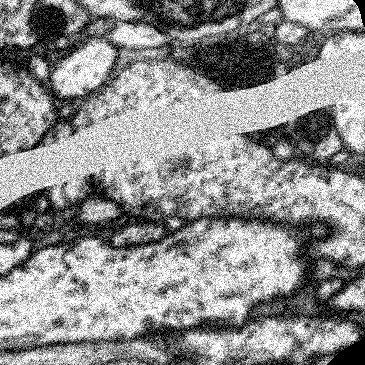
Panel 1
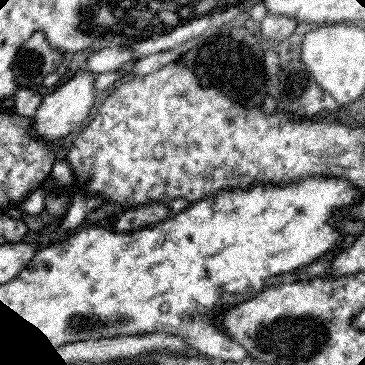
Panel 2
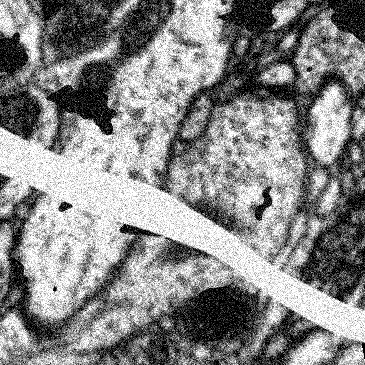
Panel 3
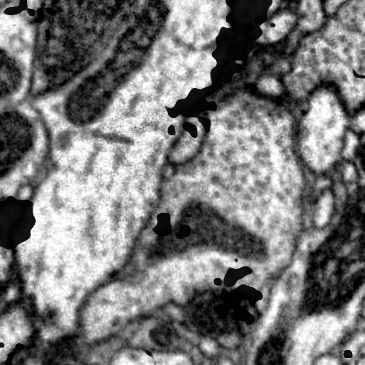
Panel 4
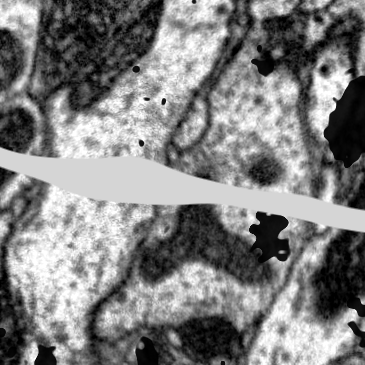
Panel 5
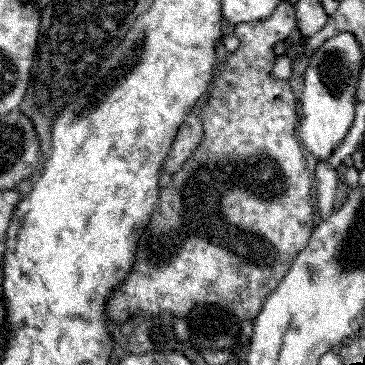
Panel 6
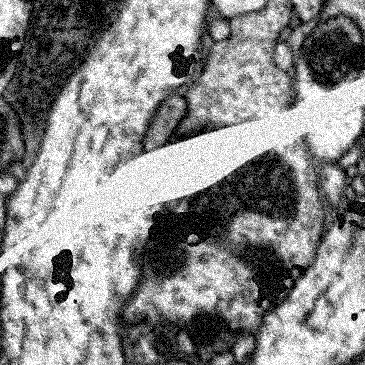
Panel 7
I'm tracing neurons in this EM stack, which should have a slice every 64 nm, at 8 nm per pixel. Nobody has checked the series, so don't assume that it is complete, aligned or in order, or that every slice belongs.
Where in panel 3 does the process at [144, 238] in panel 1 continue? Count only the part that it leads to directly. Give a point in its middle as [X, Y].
[198, 117]

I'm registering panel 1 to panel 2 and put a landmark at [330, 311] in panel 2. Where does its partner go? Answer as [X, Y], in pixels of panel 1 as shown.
[312, 352]

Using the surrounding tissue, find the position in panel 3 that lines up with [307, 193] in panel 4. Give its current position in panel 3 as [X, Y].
[313, 177]

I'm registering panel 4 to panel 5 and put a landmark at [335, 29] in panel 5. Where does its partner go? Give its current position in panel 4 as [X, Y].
[328, 53]

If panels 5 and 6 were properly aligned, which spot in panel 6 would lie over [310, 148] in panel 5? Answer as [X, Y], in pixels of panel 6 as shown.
[305, 167]

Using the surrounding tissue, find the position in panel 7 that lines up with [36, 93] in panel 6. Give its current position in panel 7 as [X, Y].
[26, 76]

